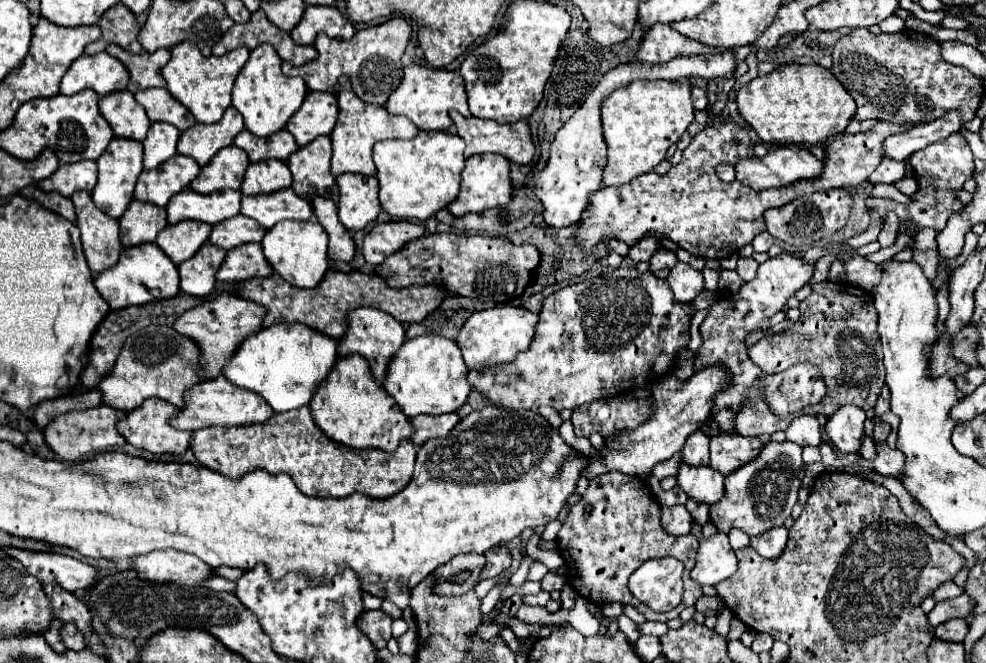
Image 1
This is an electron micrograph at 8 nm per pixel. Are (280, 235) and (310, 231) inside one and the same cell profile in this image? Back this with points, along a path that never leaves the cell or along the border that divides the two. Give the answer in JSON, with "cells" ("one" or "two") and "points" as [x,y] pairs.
{"cells":"one","points":[[295,236]]}

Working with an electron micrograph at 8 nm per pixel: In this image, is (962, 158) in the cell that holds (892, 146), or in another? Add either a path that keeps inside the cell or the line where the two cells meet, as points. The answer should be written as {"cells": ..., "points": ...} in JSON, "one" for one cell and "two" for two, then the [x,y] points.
{"cells":"two","points":[[908,163],[909,158],[916,151],[925,149],[929,144],[946,139],[952,133],[959,132]]}

